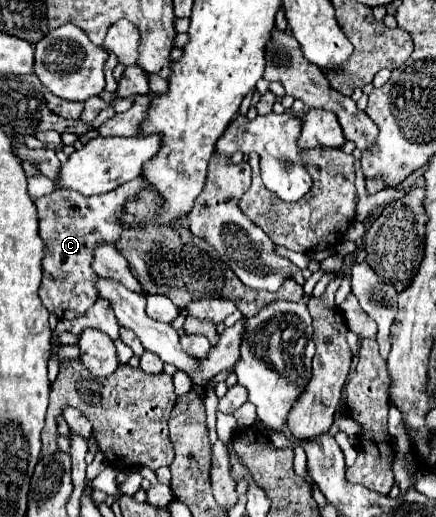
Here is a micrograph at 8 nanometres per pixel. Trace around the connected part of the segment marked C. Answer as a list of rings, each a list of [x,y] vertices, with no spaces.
[[[140,177],[116,187],[104,195],[84,197],[76,191],[54,191],[36,199],[38,209],[38,231],[44,241],[44,259],[42,259],[42,283],[40,299],[50,313],[56,313],[60,319],[82,317],[90,309],[98,293],[94,291],[94,269],[90,267],[92,249],[96,243],[116,243],[118,241],[118,215],[122,215],[122,203],[138,189],[146,187]]]

